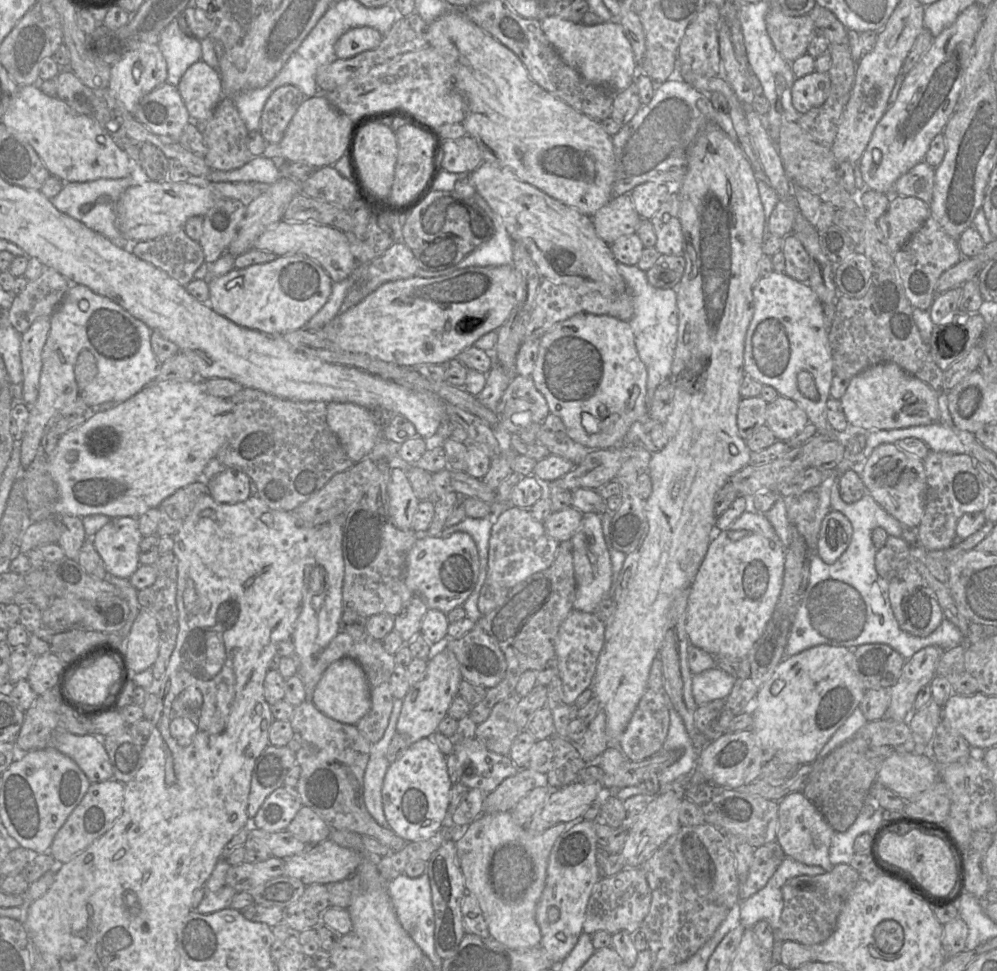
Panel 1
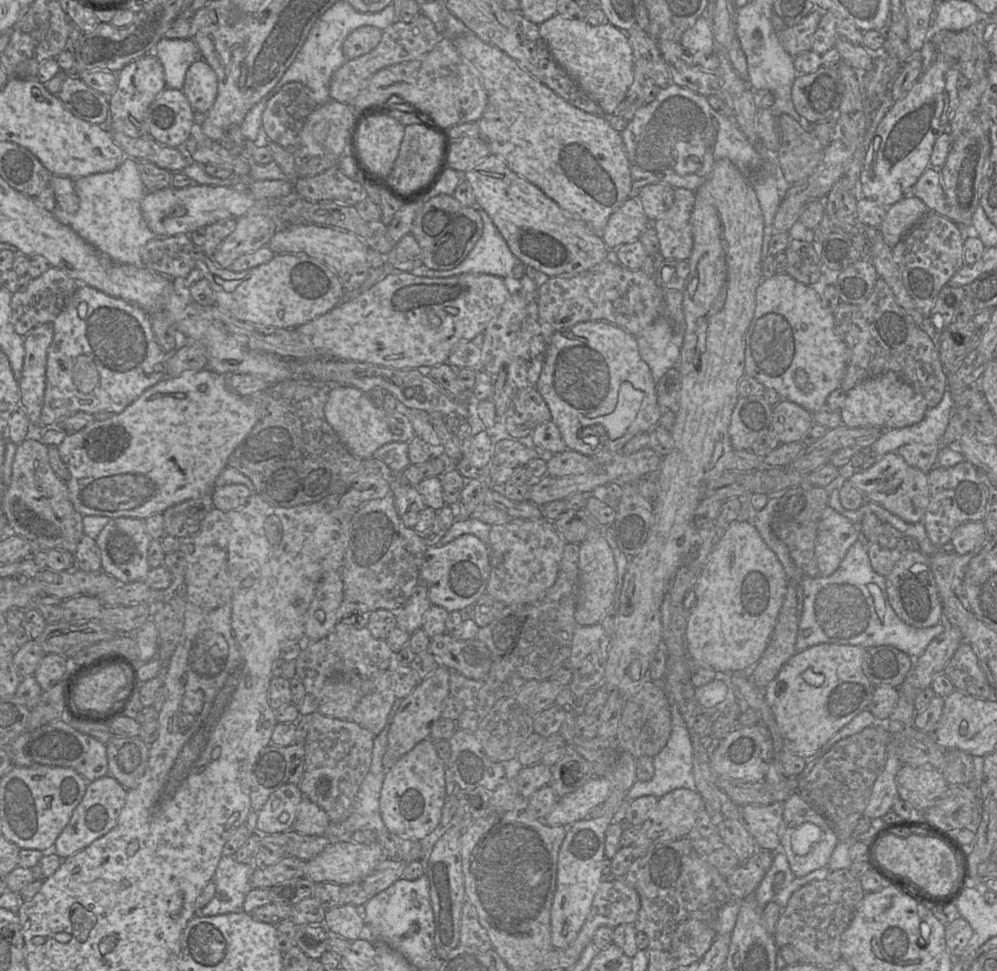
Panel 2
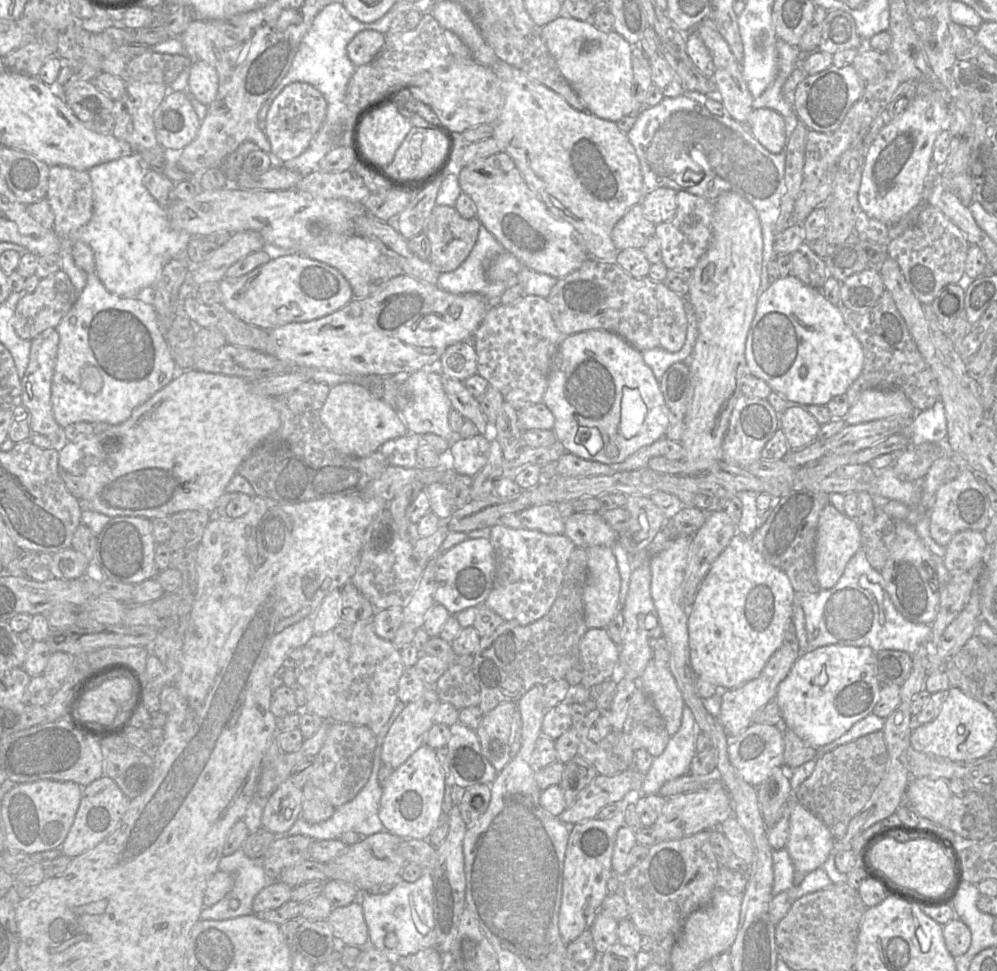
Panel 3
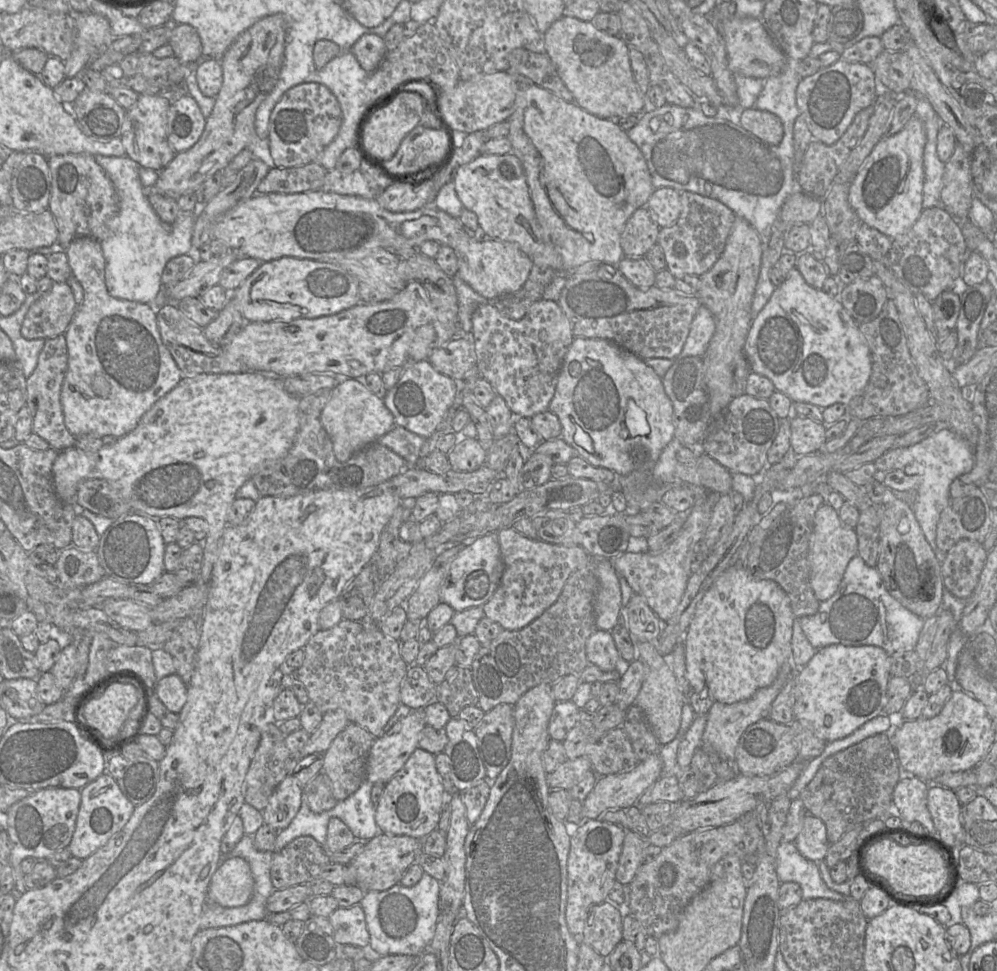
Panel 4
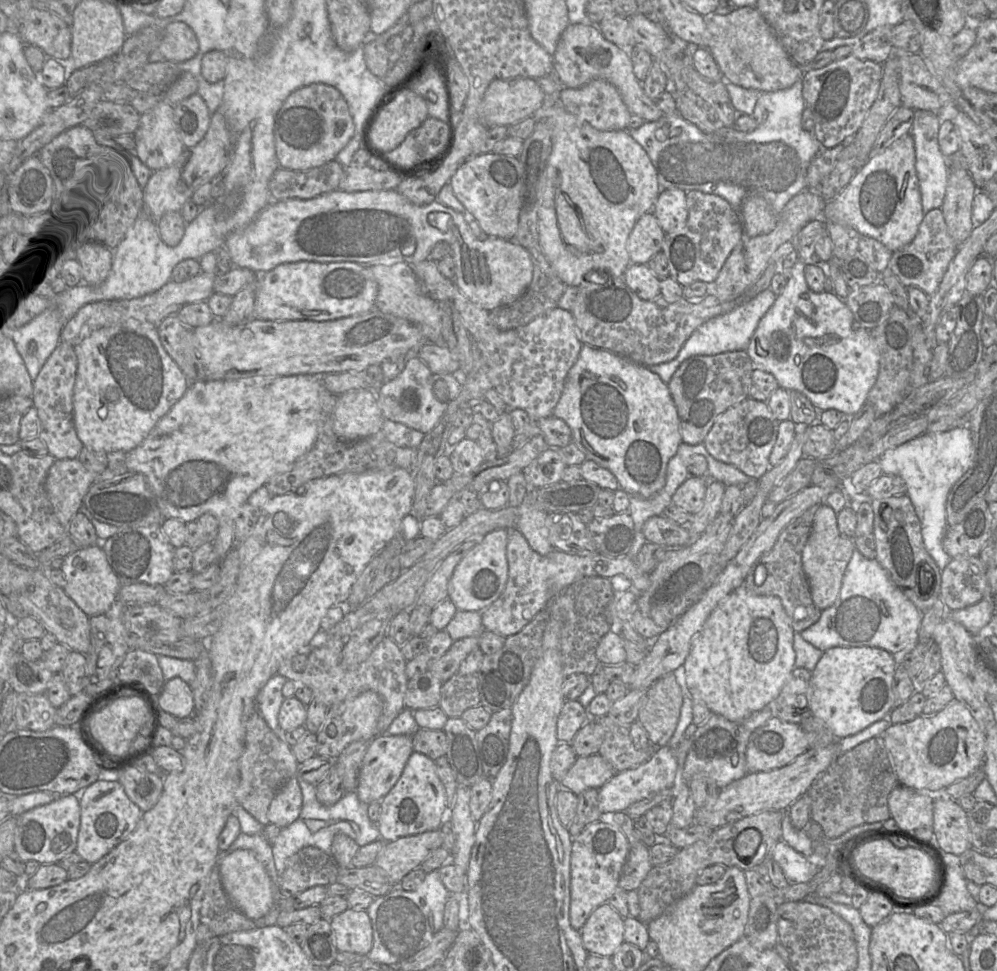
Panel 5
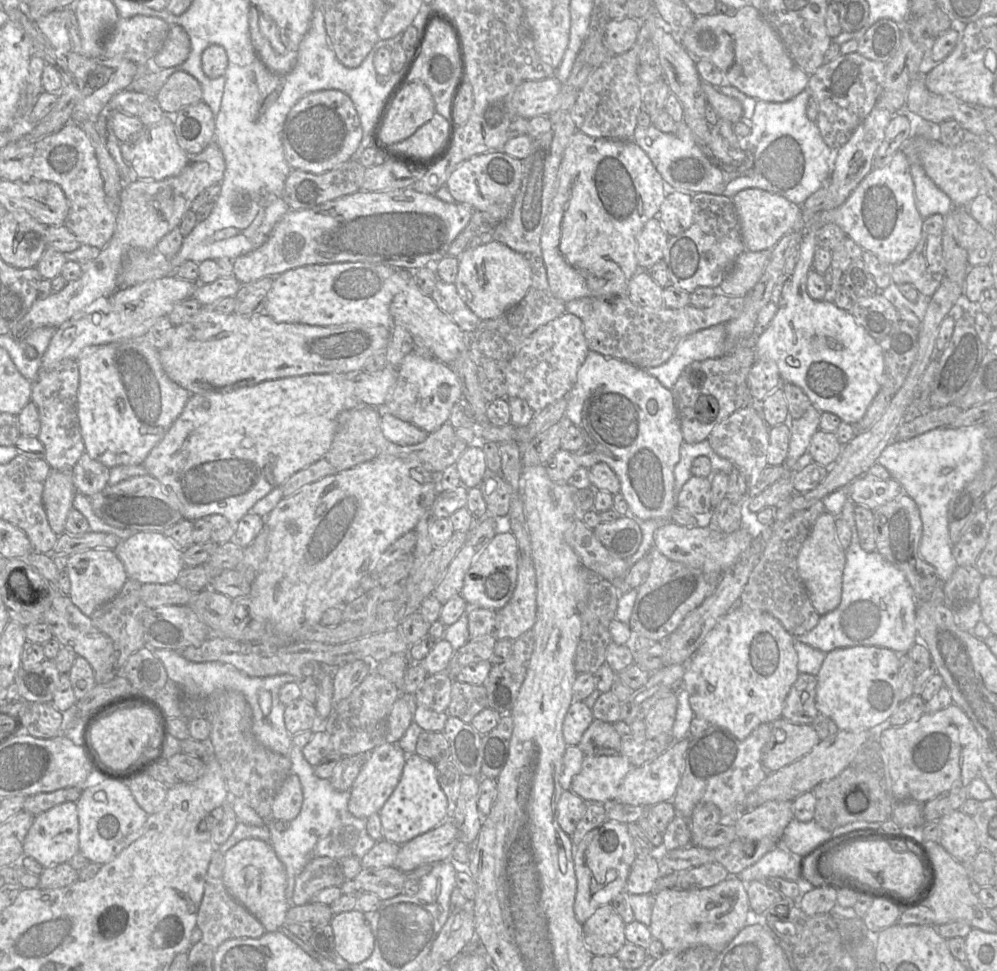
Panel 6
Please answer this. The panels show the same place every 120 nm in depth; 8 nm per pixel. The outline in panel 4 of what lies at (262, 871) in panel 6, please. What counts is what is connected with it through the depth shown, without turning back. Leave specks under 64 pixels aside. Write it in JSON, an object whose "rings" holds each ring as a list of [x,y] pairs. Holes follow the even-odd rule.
{"rings":[[[241,857],[229,858],[213,874],[208,899],[222,907],[244,906],[251,900],[254,886],[249,863]]]}

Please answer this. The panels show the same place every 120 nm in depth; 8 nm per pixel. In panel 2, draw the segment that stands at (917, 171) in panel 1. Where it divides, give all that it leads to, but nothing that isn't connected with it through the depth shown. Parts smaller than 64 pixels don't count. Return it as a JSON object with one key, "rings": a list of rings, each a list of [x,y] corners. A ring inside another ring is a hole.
{"rings":[[[928,167],[912,187],[910,195],[922,200],[929,211],[951,220],[951,208],[941,187],[939,169]]]}

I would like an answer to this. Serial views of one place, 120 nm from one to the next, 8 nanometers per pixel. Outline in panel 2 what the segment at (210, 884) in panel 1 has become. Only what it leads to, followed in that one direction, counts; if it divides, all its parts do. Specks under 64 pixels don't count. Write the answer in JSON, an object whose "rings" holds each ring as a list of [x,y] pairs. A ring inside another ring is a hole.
{"rings":[[[222,855],[212,880],[215,896],[198,914],[214,916],[243,911],[245,897],[252,890],[250,878],[255,869],[254,864],[240,863],[232,856]],[[222,893],[226,894],[225,901],[220,899]]]}

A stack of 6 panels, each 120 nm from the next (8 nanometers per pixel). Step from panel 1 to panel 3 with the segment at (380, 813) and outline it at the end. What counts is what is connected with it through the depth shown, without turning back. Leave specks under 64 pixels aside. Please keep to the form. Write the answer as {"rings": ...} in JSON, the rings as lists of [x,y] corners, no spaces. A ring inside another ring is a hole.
{"rings":[[[398,700],[389,720],[383,726],[379,734],[377,734],[377,746],[374,751],[372,772],[367,783],[358,792],[358,794],[349,802],[335,808],[334,813],[327,820],[321,823],[311,824],[308,823],[302,816],[300,816],[286,834],[279,836],[305,835],[312,838],[313,840],[331,840],[340,839],[343,833],[349,831],[358,833],[361,837],[367,837],[378,832],[387,831],[378,816],[380,800],[382,796],[382,787],[378,781],[378,772],[381,765],[383,764],[381,761],[381,746],[389,728],[396,720],[398,715],[403,711],[405,705],[405,703]]]}

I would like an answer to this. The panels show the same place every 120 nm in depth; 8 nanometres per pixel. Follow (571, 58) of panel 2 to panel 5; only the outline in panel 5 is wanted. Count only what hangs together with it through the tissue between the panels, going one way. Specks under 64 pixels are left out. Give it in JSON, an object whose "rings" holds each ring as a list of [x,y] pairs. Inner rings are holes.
{"rings":[[[592,23],[569,24],[557,43],[556,51],[553,54],[553,64],[554,74],[564,88],[579,88],[595,79],[606,80],[617,88],[631,115],[640,116],[645,122],[658,121],[664,115],[655,101],[645,94],[642,83],[636,78],[629,51],[608,41],[597,25]]]}

